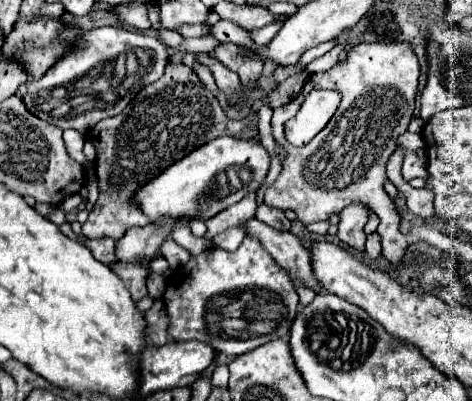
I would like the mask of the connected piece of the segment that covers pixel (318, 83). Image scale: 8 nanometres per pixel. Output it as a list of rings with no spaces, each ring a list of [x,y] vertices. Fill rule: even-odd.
[[[404,41],[402,43],[360,43],[348,53],[348,61],[344,65],[334,65],[326,73],[314,73],[310,77],[308,85],[304,87],[304,91],[294,101],[290,101],[284,107],[274,109],[272,137],[284,149],[286,157],[282,161],[282,173],[264,193],[264,203],[268,207],[282,209],[282,211],[292,209],[304,225],[316,223],[316,221],[326,221],[332,213],[340,213],[350,203],[358,203],[358,201],[366,203],[380,217],[378,233],[384,233],[382,255],[390,263],[390,269],[398,269],[402,265],[402,257],[408,247],[408,241],[398,229],[401,217],[396,213],[392,199],[384,191],[384,181],[388,179],[386,177],[386,161],[396,151],[396,139],[408,129],[408,123],[412,119],[418,75],[420,75],[418,57],[416,57],[412,45],[404,43]],[[312,89],[338,89],[338,91],[342,91],[342,105],[338,107],[338,111],[334,113],[330,123],[308,145],[294,147],[284,137],[284,123],[298,113],[306,93]]]

